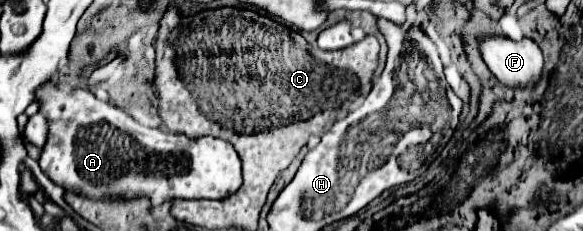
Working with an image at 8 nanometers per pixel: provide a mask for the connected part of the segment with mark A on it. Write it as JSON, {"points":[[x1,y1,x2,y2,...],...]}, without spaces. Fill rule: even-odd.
{"points":[[56,77,50,81,50,85,46,83,36,91,38,101,42,101,40,111,48,117,50,123,48,141,40,153,40,167,56,185,64,187,66,191,102,203,126,203,148,197,154,205,162,205,184,199,222,199,240,189,242,159,238,157,234,145,230,145,228,141,210,135,186,137,182,133,152,129,138,123,124,109,96,99,86,89,62,91,54,83]]}

